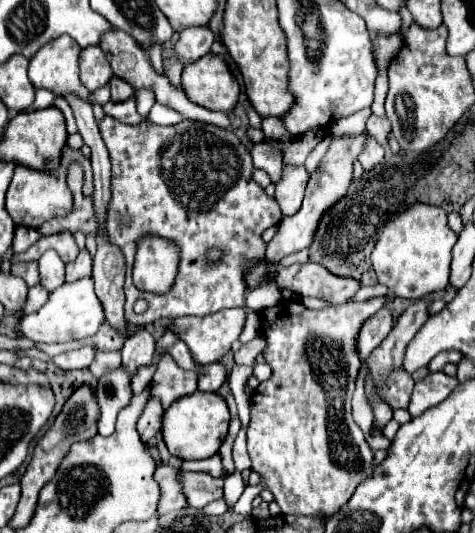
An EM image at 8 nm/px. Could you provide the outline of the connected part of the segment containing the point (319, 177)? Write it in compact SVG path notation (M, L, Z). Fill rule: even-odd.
M360 134L360 136L356 136L356 138L338 138L338 140L334 140L334 142L330 144L328 152L326 152L324 158L320 160L318 168L312 172L312 178L310 178L310 182L308 182L302 208L300 208L298 214L294 214L294 216L282 216L274 238L266 244L266 256L264 256L266 262L278 264L284 256L294 254L294 252L300 252L300 250L304 250L304 248L310 246L310 242L312 242L312 238L314 238L314 232L316 232L316 228L318 228L318 222L320 222L322 214L324 214L334 202L338 202L342 196L346 196L348 184L350 184L350 180L352 180L352 164L354 164L354 160L358 160L358 154L360 154L362 148L364 148L364 140L366 140L366 136Z

